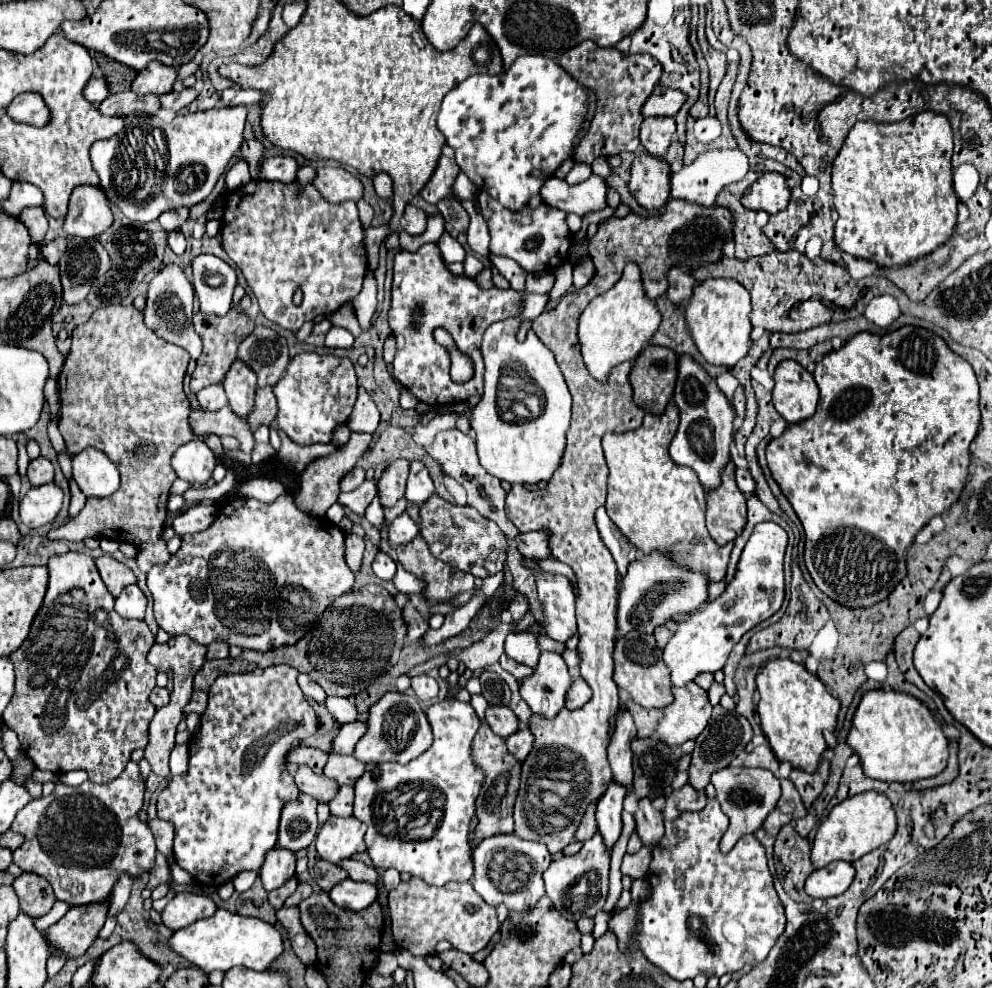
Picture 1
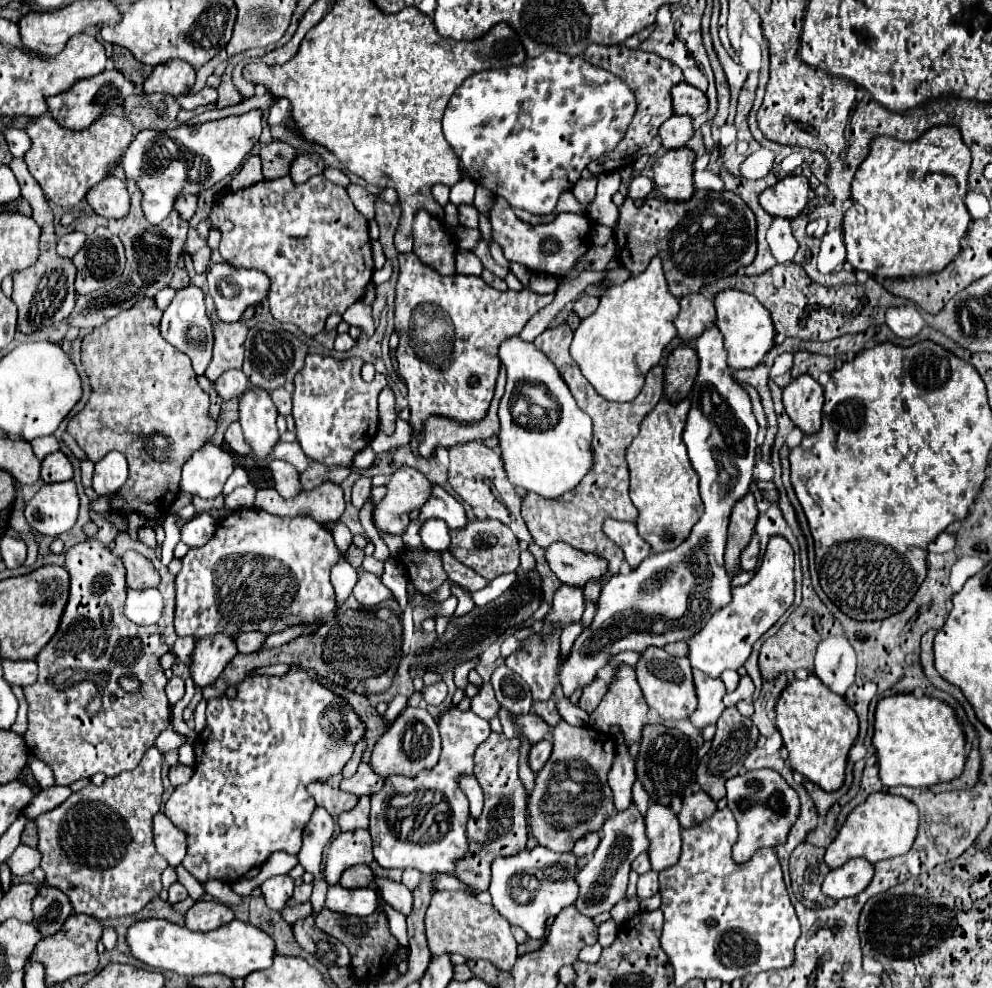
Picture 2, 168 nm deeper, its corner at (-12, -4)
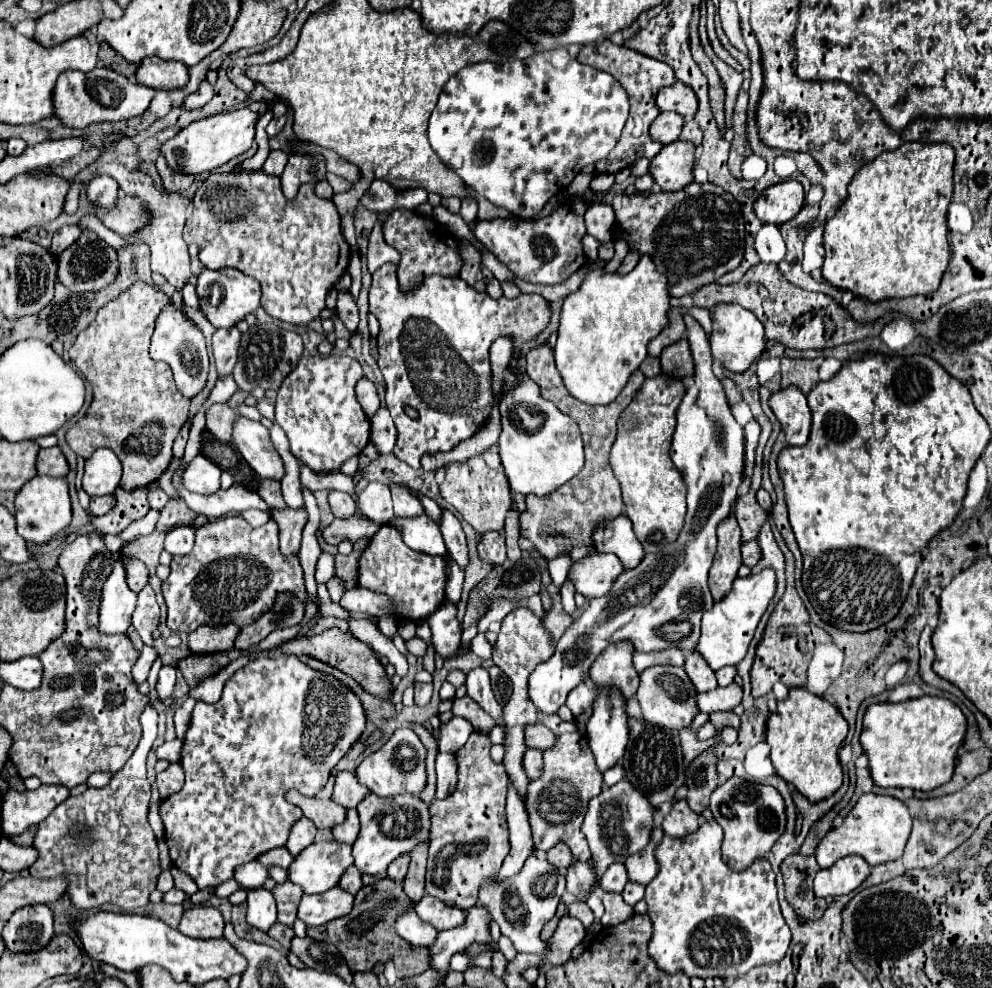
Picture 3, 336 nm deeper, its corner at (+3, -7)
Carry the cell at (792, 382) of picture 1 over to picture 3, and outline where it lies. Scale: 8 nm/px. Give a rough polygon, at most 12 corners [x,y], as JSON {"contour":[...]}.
{"contour":[[798,388],[770,396],[770,408],[790,446],[810,434],[810,408]]}

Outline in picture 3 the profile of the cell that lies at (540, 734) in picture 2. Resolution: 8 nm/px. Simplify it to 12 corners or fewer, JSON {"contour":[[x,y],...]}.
{"contour":[[542,724],[524,730],[526,746],[546,750],[556,736]]}

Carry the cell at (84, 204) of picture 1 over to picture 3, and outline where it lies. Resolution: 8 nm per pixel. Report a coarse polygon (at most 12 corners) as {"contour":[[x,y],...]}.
{"contour":[[104,174],[86,186],[86,198],[96,208],[112,208],[120,196],[116,180]]}

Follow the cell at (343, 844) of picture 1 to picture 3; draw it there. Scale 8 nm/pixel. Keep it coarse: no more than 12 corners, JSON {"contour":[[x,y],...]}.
{"contour":[[314,842],[288,868],[306,894],[334,888],[350,844]]}

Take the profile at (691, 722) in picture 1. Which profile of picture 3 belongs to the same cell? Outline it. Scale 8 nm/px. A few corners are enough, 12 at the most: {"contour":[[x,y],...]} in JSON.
{"contour":[[696,652],[684,670],[698,694],[718,686],[714,672]]}

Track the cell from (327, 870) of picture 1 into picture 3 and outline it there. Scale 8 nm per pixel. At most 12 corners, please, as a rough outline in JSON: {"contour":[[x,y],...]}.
{"contour":[[348,866],[338,886],[350,894],[362,888],[356,866]]}

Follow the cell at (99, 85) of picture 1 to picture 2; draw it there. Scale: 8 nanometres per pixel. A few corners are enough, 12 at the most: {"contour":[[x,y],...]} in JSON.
{"contour":[[117,69],[47,99],[67,129],[87,129],[123,107],[135,85]]}

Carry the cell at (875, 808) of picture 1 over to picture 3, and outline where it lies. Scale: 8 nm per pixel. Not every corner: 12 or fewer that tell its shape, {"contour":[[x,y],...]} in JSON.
{"contour":[[864,794],[818,844],[820,868],[848,854],[878,866],[902,856],[904,802]]}

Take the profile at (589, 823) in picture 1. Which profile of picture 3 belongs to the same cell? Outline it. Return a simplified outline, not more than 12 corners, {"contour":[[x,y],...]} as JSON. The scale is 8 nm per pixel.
{"contour":[[556,844],[548,862],[556,868],[568,868],[574,862],[566,844]]}

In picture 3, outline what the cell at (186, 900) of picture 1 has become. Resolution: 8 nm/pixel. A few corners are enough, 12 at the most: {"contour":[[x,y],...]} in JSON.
{"contour":[[192,906],[178,930],[190,938],[220,938],[224,918],[214,906]]}

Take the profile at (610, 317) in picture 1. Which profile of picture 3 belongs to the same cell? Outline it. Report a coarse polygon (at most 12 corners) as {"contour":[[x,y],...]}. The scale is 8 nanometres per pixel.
{"contour":[[650,256],[564,300],[556,368],[610,404],[668,324]]}

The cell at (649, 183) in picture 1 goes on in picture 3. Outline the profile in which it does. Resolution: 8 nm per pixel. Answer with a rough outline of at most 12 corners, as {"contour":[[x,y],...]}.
{"contour":[[676,140],[650,160],[662,192],[692,182],[694,144]]}

